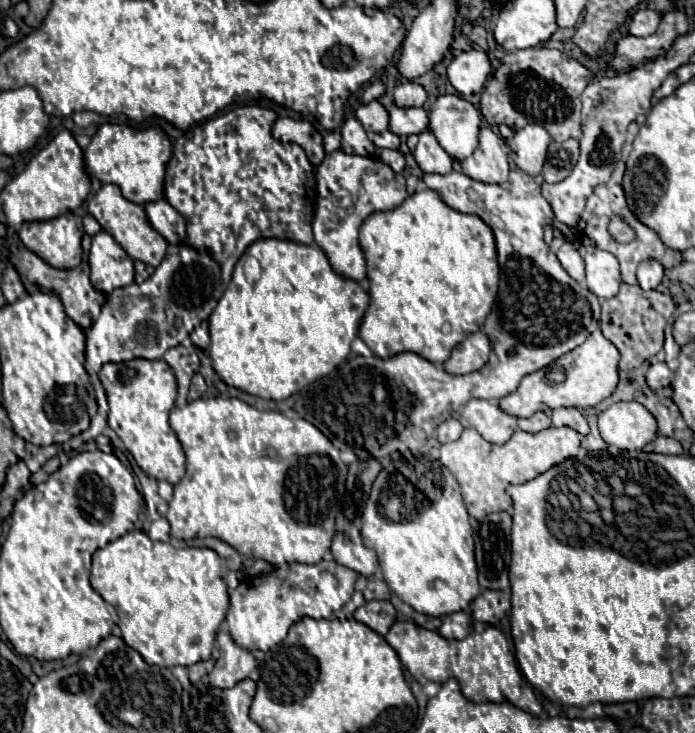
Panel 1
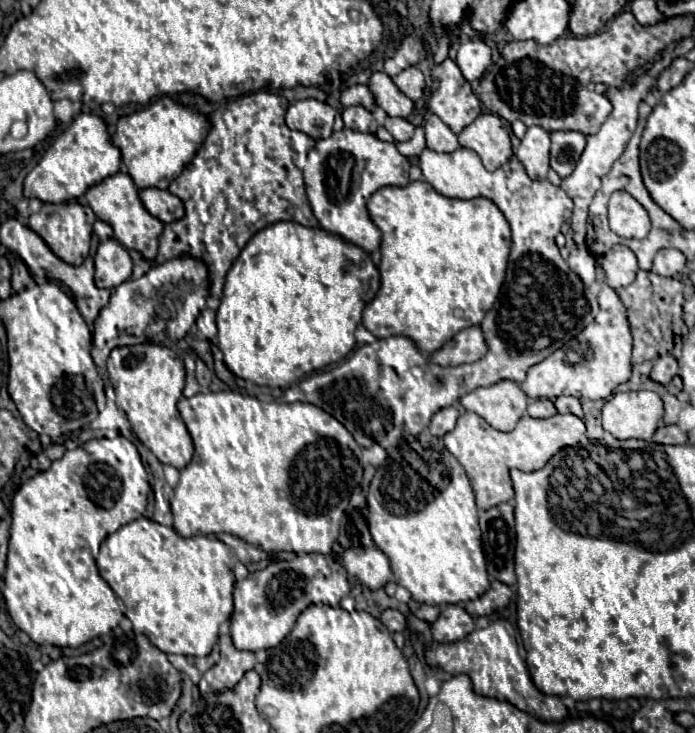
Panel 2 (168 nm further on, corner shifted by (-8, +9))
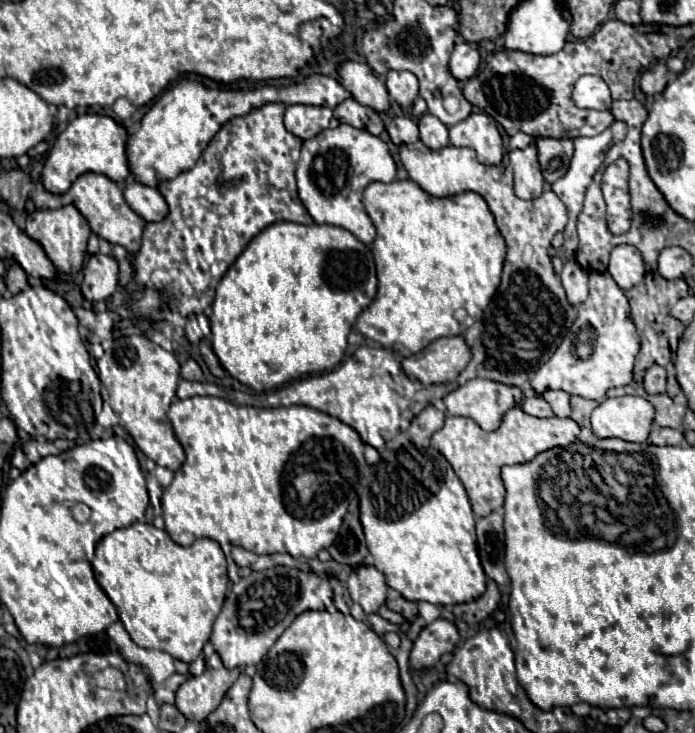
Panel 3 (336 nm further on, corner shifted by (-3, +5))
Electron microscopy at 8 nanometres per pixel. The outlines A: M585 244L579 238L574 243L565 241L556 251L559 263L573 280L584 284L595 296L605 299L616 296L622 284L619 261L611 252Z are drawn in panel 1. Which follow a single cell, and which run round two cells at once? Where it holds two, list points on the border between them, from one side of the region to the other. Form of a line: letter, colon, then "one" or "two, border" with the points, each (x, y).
A: two, border (574, 243), (575, 249), (583, 261), (584, 284)

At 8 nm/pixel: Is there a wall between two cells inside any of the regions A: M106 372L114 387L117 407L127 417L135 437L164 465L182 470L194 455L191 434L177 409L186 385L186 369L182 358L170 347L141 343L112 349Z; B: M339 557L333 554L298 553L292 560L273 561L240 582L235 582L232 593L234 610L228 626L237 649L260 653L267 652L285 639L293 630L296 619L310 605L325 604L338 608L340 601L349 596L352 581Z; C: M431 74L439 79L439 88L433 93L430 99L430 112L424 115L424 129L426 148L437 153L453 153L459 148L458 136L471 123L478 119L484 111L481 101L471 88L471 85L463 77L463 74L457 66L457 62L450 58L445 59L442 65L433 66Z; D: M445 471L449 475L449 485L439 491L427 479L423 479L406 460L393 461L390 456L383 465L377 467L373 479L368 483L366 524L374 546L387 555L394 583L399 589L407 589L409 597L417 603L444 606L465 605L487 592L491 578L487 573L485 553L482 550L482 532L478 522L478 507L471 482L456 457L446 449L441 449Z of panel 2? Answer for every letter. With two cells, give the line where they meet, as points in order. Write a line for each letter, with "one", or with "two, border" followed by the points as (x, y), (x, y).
A: one
B: one
C: two, border (430, 112), (432, 111), (457, 136)
D: one

